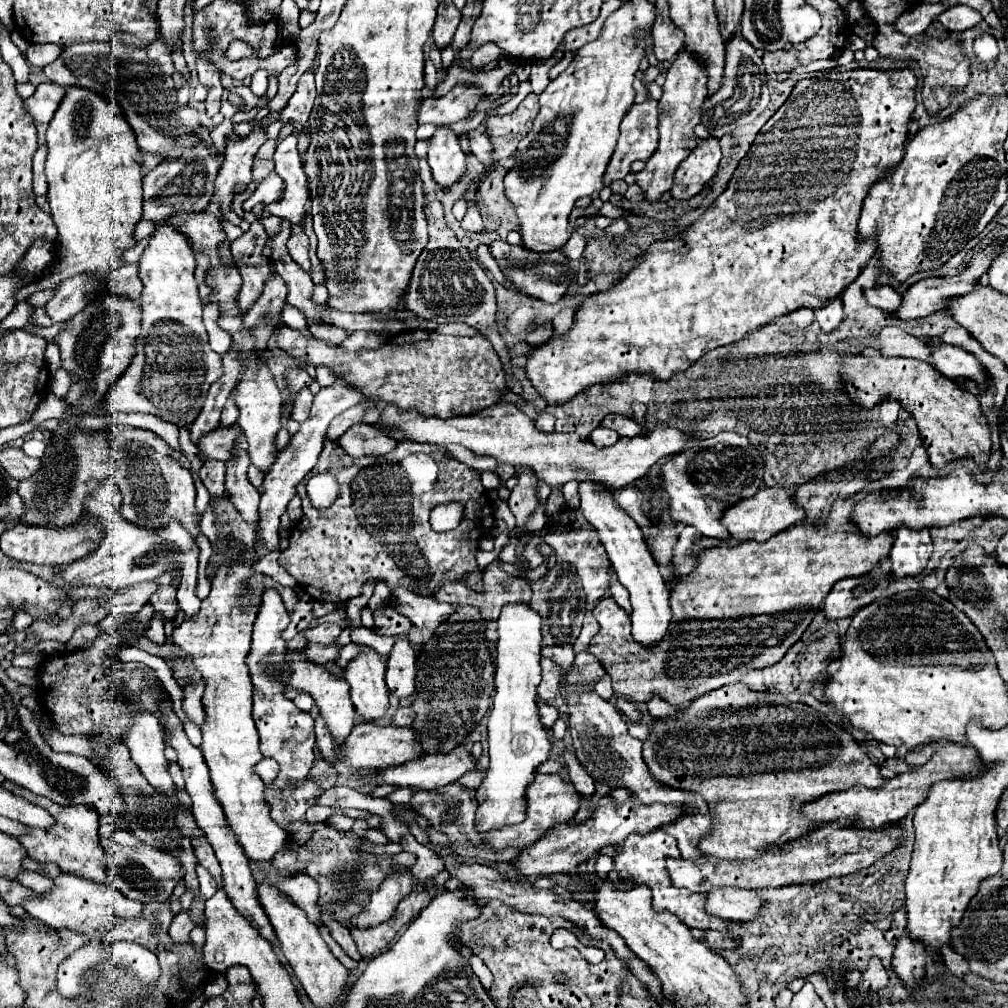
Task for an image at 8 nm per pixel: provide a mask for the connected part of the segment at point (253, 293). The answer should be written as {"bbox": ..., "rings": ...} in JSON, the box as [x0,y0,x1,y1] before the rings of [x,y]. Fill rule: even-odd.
{"bbox":[231,221,271,311],"rings":[[[253,221],[249,231],[231,241],[231,255],[237,261],[239,273],[243,277],[243,285],[237,297],[241,311],[247,311],[255,299],[263,291],[265,279],[271,275],[269,257],[263,255],[263,247],[267,245],[265,227],[259,221]]]}

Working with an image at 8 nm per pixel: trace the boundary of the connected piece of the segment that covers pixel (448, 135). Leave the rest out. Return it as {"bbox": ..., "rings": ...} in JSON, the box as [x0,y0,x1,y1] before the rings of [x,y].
{"bbox":[427,127,467,191],"rings":[[[437,127],[431,137],[427,161],[443,191],[449,191],[455,183],[459,183],[467,171],[467,157],[459,147],[459,139],[447,127]]]}

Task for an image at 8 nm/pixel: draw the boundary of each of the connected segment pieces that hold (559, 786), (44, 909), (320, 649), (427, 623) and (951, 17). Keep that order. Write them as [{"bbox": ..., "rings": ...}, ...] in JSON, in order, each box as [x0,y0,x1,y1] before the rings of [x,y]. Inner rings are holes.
[{"bbox":[485,773,581,851],"rings":[[[537,773],[535,781],[527,787],[527,819],[519,825],[509,825],[499,831],[485,833],[487,845],[491,845],[497,851],[501,847],[509,847],[509,845],[511,847],[529,847],[529,843],[535,843],[537,839],[541,839],[541,835],[545,835],[545,831],[549,831],[549,827],[571,821],[575,817],[575,813],[579,811],[579,801],[581,801],[581,793],[575,789],[575,785],[571,781],[563,781],[563,777],[557,773],[553,773],[553,775]]]},{"bbox":[23,873,143,943],"rings":[[[61,873],[55,879],[53,891],[45,893],[45,897],[41,895],[29,897],[27,901],[23,901],[23,907],[31,917],[43,921],[53,929],[71,929],[77,933],[81,931],[83,935],[87,935],[91,941],[97,941],[97,943],[103,941],[105,931],[111,931],[117,925],[117,921],[141,919],[141,913],[143,913],[143,907],[139,901],[131,901],[113,887],[87,881],[71,873]]]},{"bbox":[303,643,341,663],"rings":[[[311,643],[303,649],[303,655],[313,661],[313,663],[337,663],[339,661],[339,649],[341,645],[339,643],[331,643],[331,645],[317,645],[317,643]]]},{"bbox":[393,587,455,631],"rings":[[[397,587],[393,591],[393,607],[401,615],[409,617],[409,621],[417,629],[429,629],[429,631],[435,631],[435,627],[447,621],[455,611],[455,607],[449,603],[439,603],[433,597],[415,595],[405,587]]]},{"bbox":[939,5,983,31],"rings":[[[955,5],[947,9],[943,15],[939,15],[939,23],[949,31],[965,31],[983,21],[983,15],[973,11],[967,5]]]}]

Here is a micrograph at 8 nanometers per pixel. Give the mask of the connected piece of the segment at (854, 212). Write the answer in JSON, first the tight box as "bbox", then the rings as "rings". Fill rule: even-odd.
{"bbox":[525,69,917,405],"rings":[[[855,69],[855,71],[849,71],[847,77],[843,77],[841,81],[831,81],[831,79],[799,81],[795,85],[793,93],[789,95],[789,99],[785,101],[785,105],[781,105],[779,111],[763,125],[763,129],[759,131],[749,153],[741,159],[739,167],[733,171],[733,175],[727,183],[727,189],[713,201],[713,205],[691,227],[687,227],[679,237],[653,243],[649,247],[649,251],[643,255],[641,263],[637,263],[619,285],[611,287],[605,293],[587,297],[581,311],[577,311],[573,327],[567,333],[553,337],[551,341],[547,341],[541,347],[531,349],[525,371],[527,371],[533,387],[547,399],[547,403],[561,405],[561,403],[571,401],[577,393],[583,393],[591,385],[613,381],[613,379],[625,377],[627,373],[653,373],[655,379],[667,381],[675,373],[689,369],[705,353],[743,339],[745,333],[757,329],[759,325],[767,325],[769,321],[773,321],[781,315],[787,315],[795,309],[801,309],[801,307],[809,307],[809,309],[825,307],[825,303],[829,303],[829,299],[839,297],[843,293],[843,289],[849,283],[853,283],[857,279],[857,275],[867,267],[869,259],[873,257],[873,253],[877,249],[877,243],[873,239],[861,241],[857,237],[857,221],[859,221],[859,213],[863,207],[863,199],[869,193],[869,187],[873,183],[877,183],[877,179],[881,179],[881,171],[885,171],[885,167],[897,167],[897,163],[901,161],[901,155],[905,153],[907,125],[909,125],[911,113],[915,109],[915,85],[917,85],[917,79],[911,69],[901,69],[901,71]],[[821,111],[839,111],[839,115],[863,115],[863,123],[861,125],[845,125],[845,127],[833,125],[833,127],[819,127],[819,129],[817,127],[815,129],[813,127],[789,127],[789,125],[801,121],[801,117],[821,117]]]}

